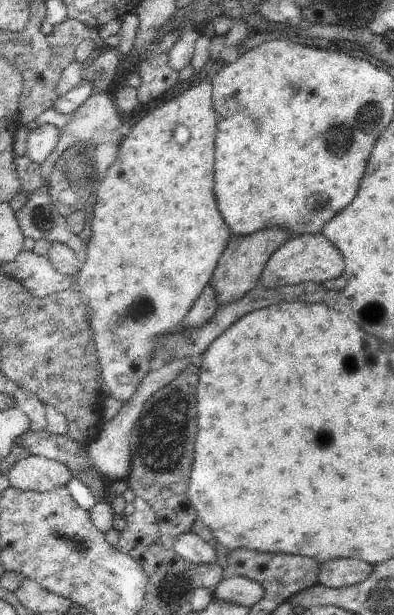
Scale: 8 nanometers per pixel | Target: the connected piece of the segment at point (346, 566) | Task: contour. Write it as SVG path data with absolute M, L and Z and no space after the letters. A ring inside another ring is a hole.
M334 559L319 565L317 581L326 588L344 588L365 581L372 572L372 565L360 559Z

